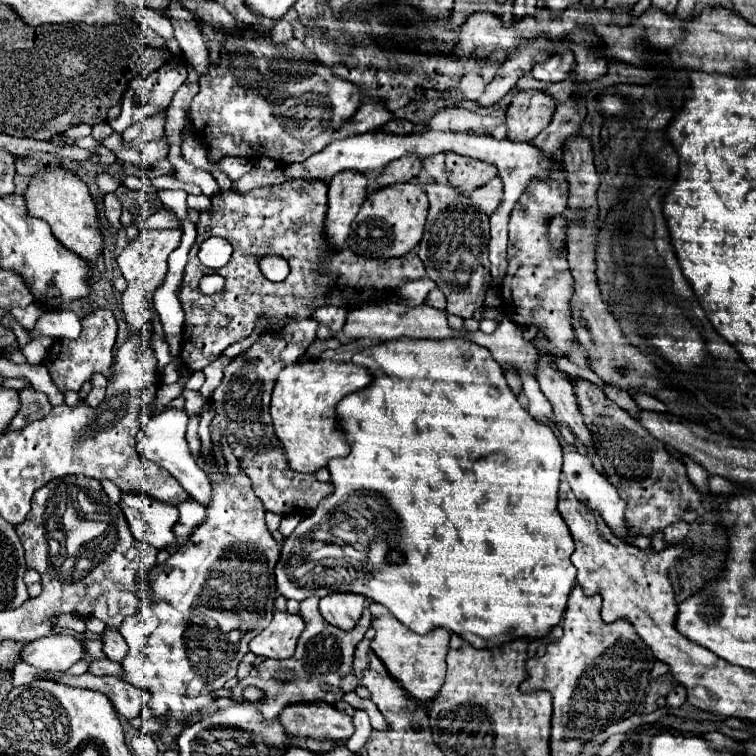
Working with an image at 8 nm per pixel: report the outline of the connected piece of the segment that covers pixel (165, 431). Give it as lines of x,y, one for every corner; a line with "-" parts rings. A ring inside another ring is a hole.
166,407
166,411
154,415
150,421
144,423
142,431
138,433
138,451
148,461
158,463
160,467
170,471
170,475
174,475
180,481
180,485
192,495
194,501
208,507
210,499
212,499
212,483
210,483
208,475
202,469
196,467
196,463
194,463
194,459
188,451
188,443
186,443
186,437
184,437
186,425
188,425
188,415
186,415
184,409

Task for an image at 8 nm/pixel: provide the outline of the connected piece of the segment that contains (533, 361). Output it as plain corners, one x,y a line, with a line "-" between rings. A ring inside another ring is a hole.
502,319
500,325
496,327
496,331
494,331
492,335
486,335
486,333
482,333
482,331
476,331
476,333
470,335
470,339
476,341
478,345
482,345
482,347
488,347
488,349
494,353
494,359
496,359
504,369
510,369
510,371
516,371
516,373
518,373
518,377
522,379
524,393
526,393
526,397
528,397
528,401
530,401
528,411
530,411
530,415
532,415
534,419
538,419
538,417
552,419
552,417
550,417
550,403
548,403
548,399
544,399
544,393
540,391
538,379
536,379
538,351
536,351
536,347
534,347
534,343
524,337
524,331
522,331
516,323
512,323
510,319

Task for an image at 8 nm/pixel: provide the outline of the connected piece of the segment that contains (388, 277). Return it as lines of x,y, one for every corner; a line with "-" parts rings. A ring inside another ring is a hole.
308,187
306,195
292,195
292,201
280,199
272,213
280,213
278,217
290,217
290,225
284,221
270,221
266,209
264,221
264,205
254,205
254,193
248,197
240,197
236,203
220,203
218,207
212,201
212,211
200,213
198,237
188,255
188,265
184,269
184,279
178,289
178,297
182,309
186,313
184,329
182,329
182,363
192,371
202,371
208,363
212,363
228,345
238,343
252,335
258,319
266,319
268,325
274,323
296,323
304,321
322,305
336,305
344,309
354,309
364,303
384,303
390,301
392,295
406,285
408,281
416,281
426,275
424,263
410,251
404,257
392,259
366,259
350,249
330,249
326,243
326,213
328,213
328,187
-
210,235
220,235
228,239
234,247
232,259
226,267
210,269
200,263
198,249
202,241
-
266,255
280,255
290,265
290,275
280,281
268,281
260,271
260,261
-
206,273
220,273
226,279
224,293
218,295
202,295
198,289
198,279

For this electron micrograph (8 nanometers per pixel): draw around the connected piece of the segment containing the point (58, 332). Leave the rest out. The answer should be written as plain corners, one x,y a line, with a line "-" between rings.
46,311
30,333
32,337
46,335
52,339
76,339
80,337
80,331
82,323
74,311

